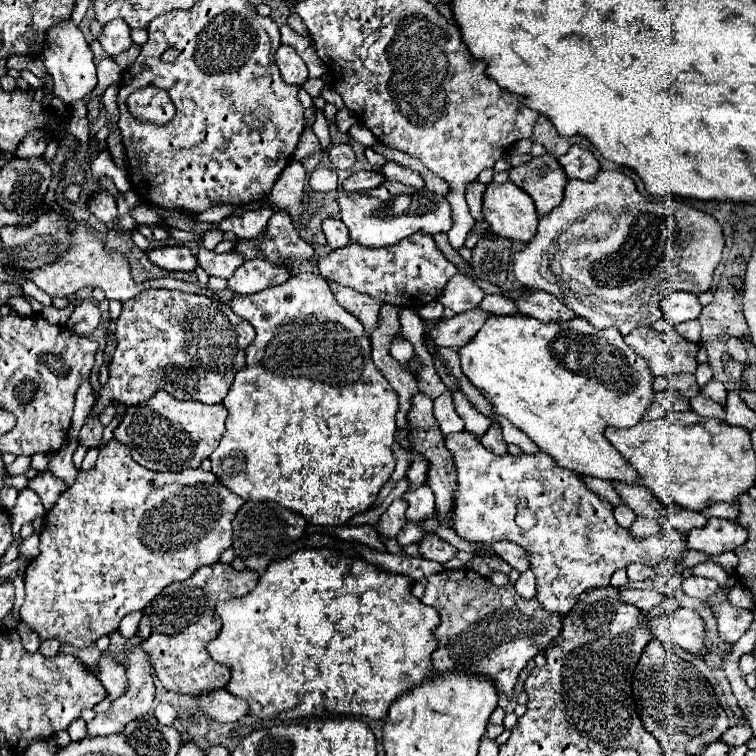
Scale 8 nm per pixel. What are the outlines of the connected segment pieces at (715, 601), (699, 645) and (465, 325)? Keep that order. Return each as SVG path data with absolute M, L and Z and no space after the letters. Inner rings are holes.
M719 586L717 594L707 600L707 606L711 608L713 616L717 618L719 636L723 640L727 640L729 644L735 644L749 630L749 624L753 622L753 612L729 604L727 594L729 594L729 588Z
M679 608L671 616L645 616L645 622L659 642L675 642L691 654L707 652L705 622L695 610Z
M481 308L457 314L455 318L441 318L437 320L435 328L429 332L429 338L439 346L451 346L461 348L465 342L469 342L479 328L483 328L485 320L491 316L491 312L485 312Z

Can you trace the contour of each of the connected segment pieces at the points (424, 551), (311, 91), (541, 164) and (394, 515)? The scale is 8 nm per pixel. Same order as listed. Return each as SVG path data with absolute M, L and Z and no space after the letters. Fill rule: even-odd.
M435 534L425 536L425 540L421 540L417 546L419 546L419 552L421 552L423 558L433 560L433 562L439 562L439 564L445 564L447 560L451 560L457 554L457 548L455 546L451 546L449 542L441 540Z
M321 76L321 78L309 78L305 84L303 84L303 88L307 90L307 94L311 96L311 98L315 98L315 96L319 96L319 92L321 92L321 88L325 86L327 82L325 82L325 78Z
M543 154L539 158L531 158L529 162L511 168L509 180L525 190L535 206L537 214L545 216L563 200L563 188L567 184L567 174L551 154Z
M403 498L393 500L393 504L383 512L383 516L377 524L379 534L395 538L395 534L405 526L405 510L407 510L407 504Z

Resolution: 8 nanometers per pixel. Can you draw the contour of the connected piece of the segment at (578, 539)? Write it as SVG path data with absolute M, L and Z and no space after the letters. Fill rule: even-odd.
M457 432L445 438L445 444L449 452L455 458L457 474L459 474L459 488L455 492L455 508L453 508L453 528L455 532L465 538L467 542L479 542L479 544L493 544L501 540L511 540L525 548L531 556L531 570L537 578L537 600L543 604L549 612L567 614L577 604L579 594L591 588L609 586L611 574L617 568L625 568L631 562L641 562L645 566L657 566L661 560L677 562L681 558L681 550L685 548L685 534L677 530L663 530L655 536L647 538L633 538L629 530L621 528L613 518L613 506L589 490L585 482L579 478L579 474L569 472L565 468L559 468L553 458L549 458L545 452L537 454L503 454L497 456L483 448L479 438L471 432ZM521 506L527 506L535 518L537 524L529 530L523 530L515 524L515 516Z

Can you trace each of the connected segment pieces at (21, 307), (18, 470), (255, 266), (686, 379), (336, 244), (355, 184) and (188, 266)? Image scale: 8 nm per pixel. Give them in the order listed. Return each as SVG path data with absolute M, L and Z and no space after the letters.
M23 297L10 298L6 305L10 306L21 317L31 317L34 315L31 305Z
M19 456L19 458L15 458L15 462L5 464L5 470L9 474L25 474L25 470L29 470L29 462L31 462L29 456Z
M247 260L229 278L229 290L249 296L269 286L283 284L289 278L291 268L287 264L285 268L277 268L277 264L269 264L267 260Z
M677 374L677 376L669 378L669 384L677 392L681 392L685 398L693 398L695 394L699 394L699 386L697 386L693 374Z
M327 218L323 220L323 234L327 238L327 244L335 248L343 248L349 244L349 230L339 218Z
M353 172L349 178L343 180L343 190L347 192L361 192L361 190L371 190L377 188L379 184L383 184L383 174L379 172Z
M163 246L149 250L149 260L165 270L185 270L191 272L197 268L197 258L187 246Z

